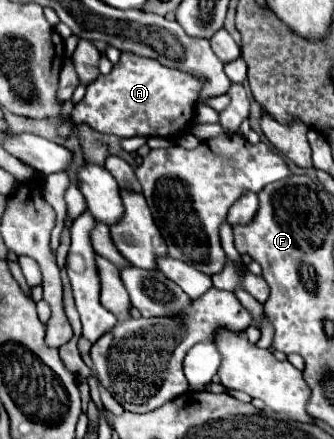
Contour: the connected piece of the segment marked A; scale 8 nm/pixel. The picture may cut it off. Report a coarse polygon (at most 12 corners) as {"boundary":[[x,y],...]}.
{"boundary":[[122,52],[72,110],[120,138],[188,132],[202,82]]}

